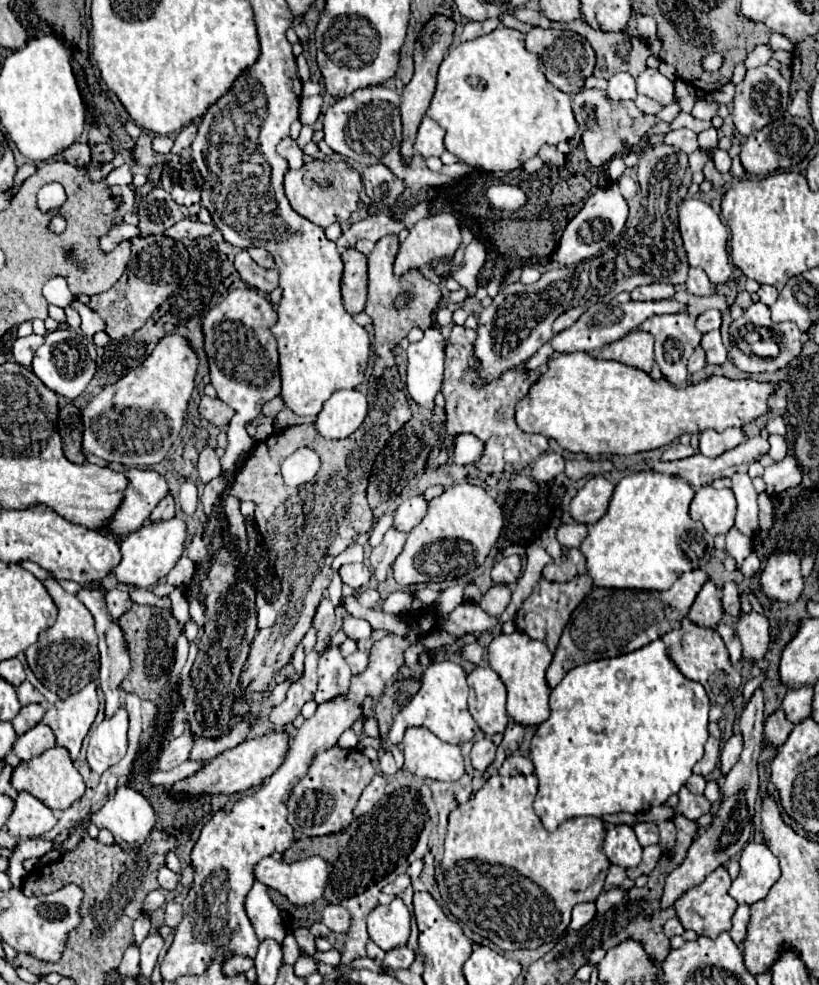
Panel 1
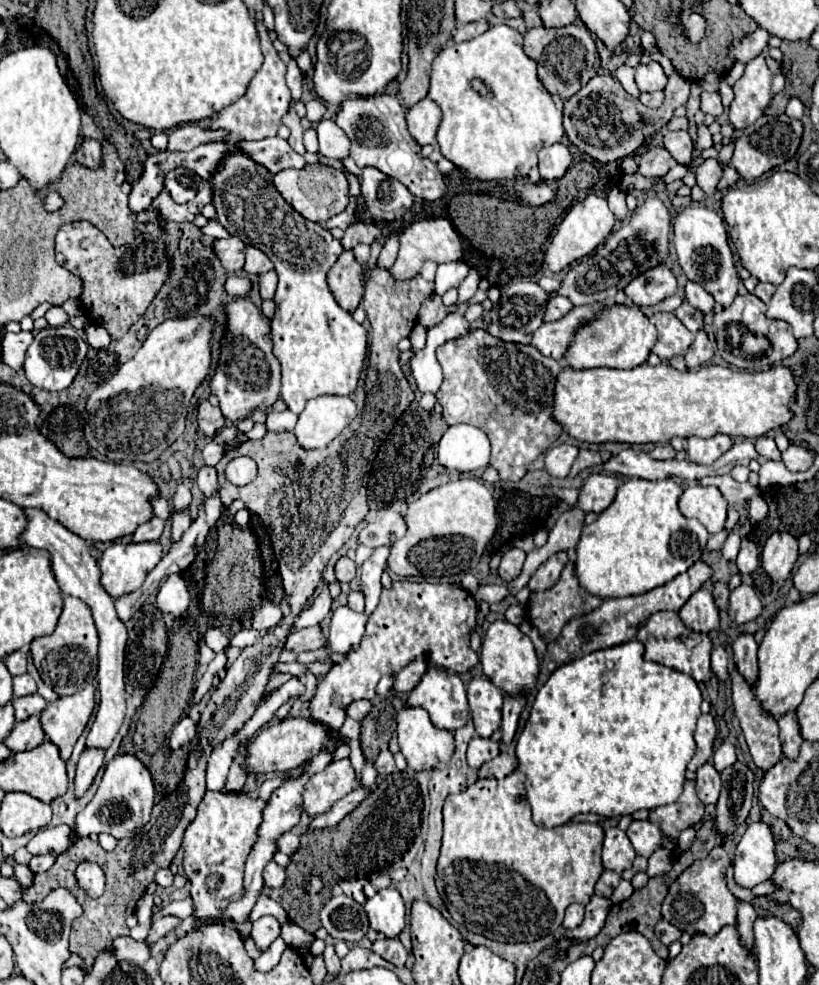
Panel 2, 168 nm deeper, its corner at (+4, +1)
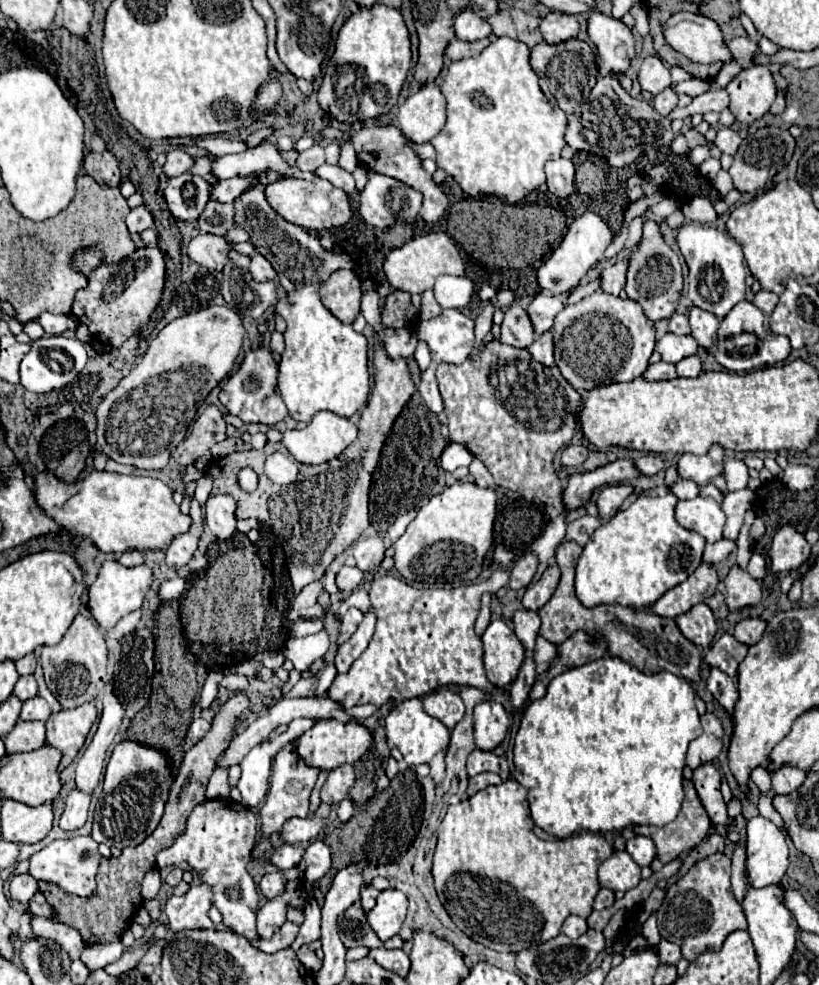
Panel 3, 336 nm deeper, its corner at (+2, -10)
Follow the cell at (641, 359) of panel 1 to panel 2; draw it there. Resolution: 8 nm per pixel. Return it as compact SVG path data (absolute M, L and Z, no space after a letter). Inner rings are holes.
M606 304L596 320L588 320L584 322L584 326L580 326L580 330L576 330L572 346L568 346L568 354L564 354L564 362L574 370L588 370L600 366L628 370L644 364L654 344L656 344L656 328L644 316L640 306Z

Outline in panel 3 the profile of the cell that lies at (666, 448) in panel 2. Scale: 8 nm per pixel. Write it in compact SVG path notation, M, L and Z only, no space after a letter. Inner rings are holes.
M646 455L646 457L638 459L634 465L644 475L656 475L656 473L660 473L664 469L664 459L660 455Z

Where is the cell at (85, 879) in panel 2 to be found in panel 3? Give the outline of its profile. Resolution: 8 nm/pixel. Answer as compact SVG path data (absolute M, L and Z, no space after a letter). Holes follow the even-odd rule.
M68 837L56 839L42 851L30 857L30 875L36 879L44 879L56 883L66 893L90 899L96 893L96 869L102 855L98 853L98 843L92 837Z

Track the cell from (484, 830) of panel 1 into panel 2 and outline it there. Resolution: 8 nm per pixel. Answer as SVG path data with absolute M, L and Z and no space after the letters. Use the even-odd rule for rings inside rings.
M514 770L502 780L476 780L464 792L450 794L444 802L444 836L438 858L438 892L452 918L474 934L498 942L534 942L560 930L564 910L578 902L586 906L594 894L594 884L602 874L600 850L604 830L600 824L564 824L552 830L532 822L530 804L524 790L524 774Z

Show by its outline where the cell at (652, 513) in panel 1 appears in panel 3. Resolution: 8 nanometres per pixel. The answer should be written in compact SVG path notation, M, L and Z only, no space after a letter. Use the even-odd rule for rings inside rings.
M670 491L666 495L656 495L656 497L640 495L628 509L618 511L606 525L600 525L594 531L576 565L574 587L576 587L576 597L580 599L582 605L596 607L602 603L604 605L618 603L632 609L644 609L650 607L668 589L686 581L686 577L696 571L696 567L702 563L702 551L706 541L700 533L684 529L674 519L676 503L678 497Z

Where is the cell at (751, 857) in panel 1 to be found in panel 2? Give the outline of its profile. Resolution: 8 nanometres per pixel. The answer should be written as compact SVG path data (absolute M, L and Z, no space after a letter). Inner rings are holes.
M758 820L746 828L734 858L734 878L740 886L754 888L774 874L778 866L774 846L772 826L768 822Z

